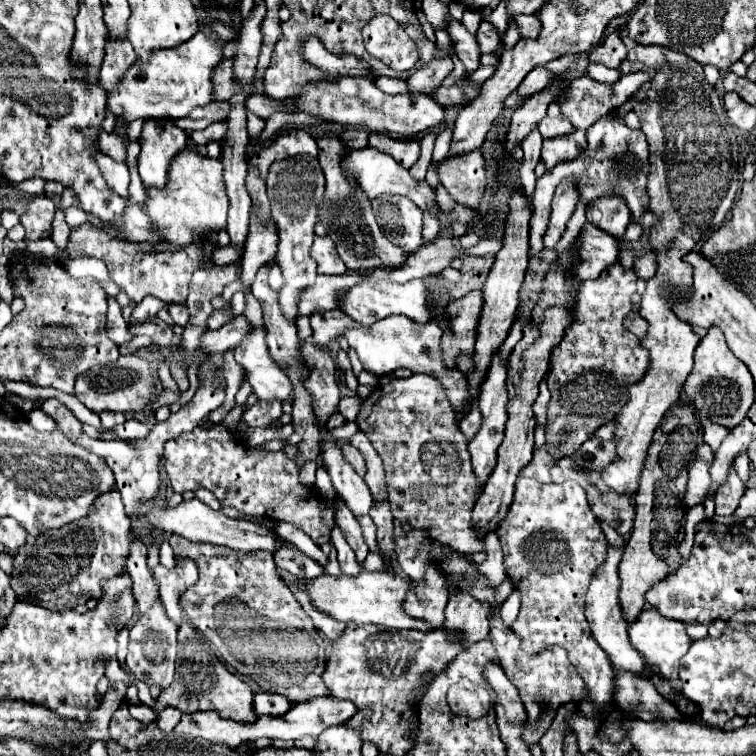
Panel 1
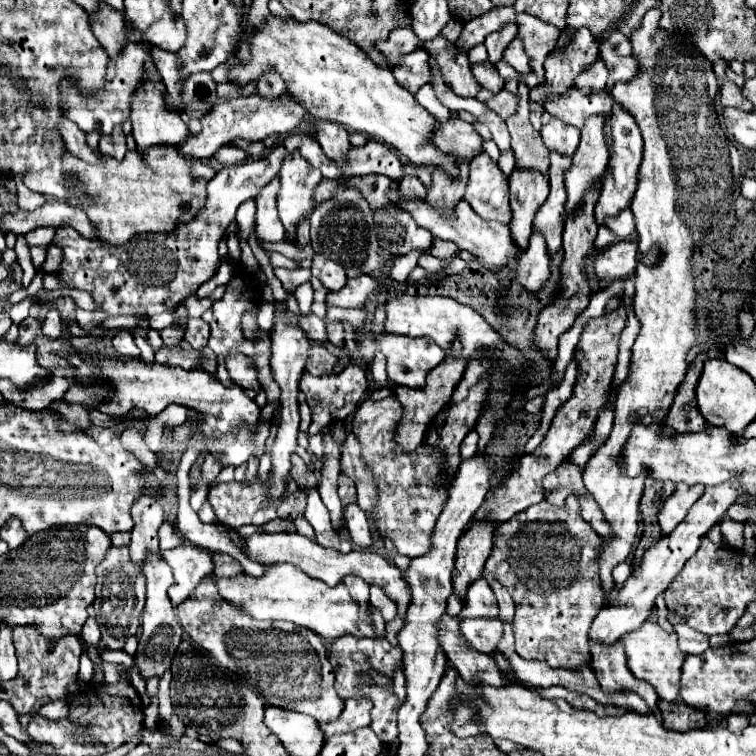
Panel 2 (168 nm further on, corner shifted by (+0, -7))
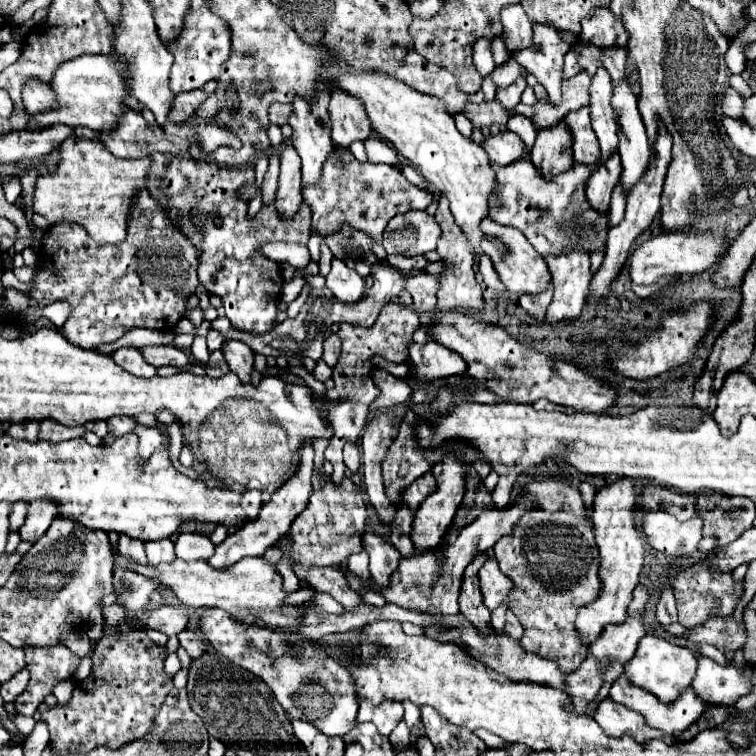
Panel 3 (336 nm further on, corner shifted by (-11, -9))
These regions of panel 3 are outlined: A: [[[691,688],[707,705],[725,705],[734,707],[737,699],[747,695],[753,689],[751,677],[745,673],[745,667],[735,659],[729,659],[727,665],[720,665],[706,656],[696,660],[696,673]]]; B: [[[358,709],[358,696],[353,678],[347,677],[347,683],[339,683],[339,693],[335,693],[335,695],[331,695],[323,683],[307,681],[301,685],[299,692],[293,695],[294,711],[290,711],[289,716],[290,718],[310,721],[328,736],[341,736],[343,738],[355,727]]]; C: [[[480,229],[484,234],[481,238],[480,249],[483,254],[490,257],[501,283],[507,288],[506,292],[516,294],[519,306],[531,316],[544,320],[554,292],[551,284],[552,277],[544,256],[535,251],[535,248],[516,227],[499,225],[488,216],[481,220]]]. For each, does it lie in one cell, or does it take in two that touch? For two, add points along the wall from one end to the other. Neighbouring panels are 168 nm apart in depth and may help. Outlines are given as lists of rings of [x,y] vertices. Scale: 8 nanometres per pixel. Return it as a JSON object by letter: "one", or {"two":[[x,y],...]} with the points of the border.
{"A":"one","B":"one","C":{"two":[[550,282],[540,292],[521,293],[518,296]]}}

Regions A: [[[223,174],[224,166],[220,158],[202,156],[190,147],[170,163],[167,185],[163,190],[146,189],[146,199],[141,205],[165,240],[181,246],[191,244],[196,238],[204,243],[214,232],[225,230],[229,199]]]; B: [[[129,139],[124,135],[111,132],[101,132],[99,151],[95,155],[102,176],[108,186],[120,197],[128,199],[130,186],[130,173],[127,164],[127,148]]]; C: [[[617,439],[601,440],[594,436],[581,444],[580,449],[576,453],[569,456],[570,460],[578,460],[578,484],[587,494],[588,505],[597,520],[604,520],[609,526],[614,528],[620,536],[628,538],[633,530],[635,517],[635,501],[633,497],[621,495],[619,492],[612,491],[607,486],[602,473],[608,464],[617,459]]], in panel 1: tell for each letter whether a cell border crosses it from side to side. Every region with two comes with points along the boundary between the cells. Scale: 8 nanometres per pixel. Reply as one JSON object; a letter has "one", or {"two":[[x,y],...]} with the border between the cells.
{"A":"one","B":{"two":[[99,151],[102,151],[118,162],[124,163]]},"C":"one"}

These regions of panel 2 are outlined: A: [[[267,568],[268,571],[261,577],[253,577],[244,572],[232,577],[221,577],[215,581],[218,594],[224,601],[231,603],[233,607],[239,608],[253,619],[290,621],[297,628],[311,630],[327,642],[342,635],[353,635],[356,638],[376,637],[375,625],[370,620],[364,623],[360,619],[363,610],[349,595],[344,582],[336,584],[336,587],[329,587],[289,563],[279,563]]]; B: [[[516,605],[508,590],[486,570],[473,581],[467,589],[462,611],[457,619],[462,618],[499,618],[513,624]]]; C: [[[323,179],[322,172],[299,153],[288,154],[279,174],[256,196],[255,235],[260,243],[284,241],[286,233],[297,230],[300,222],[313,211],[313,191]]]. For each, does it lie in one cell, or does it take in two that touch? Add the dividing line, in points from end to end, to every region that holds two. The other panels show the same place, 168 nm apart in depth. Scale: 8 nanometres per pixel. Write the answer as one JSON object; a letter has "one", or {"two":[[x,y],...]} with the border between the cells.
{"A":"one","B":{"two":[[482,575],[495,597],[499,617]]},"C":{"two":[[279,174],[280,183],[279,189],[276,192],[276,208],[286,232]]}}

